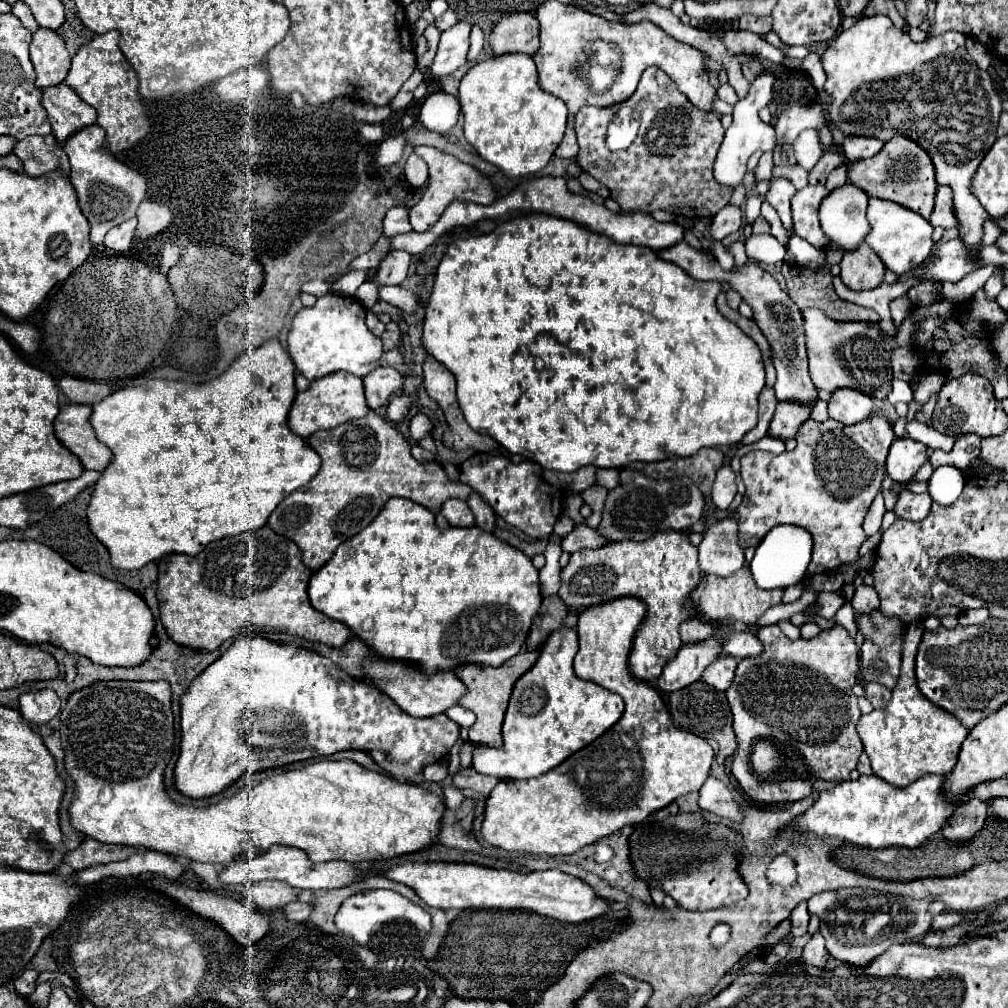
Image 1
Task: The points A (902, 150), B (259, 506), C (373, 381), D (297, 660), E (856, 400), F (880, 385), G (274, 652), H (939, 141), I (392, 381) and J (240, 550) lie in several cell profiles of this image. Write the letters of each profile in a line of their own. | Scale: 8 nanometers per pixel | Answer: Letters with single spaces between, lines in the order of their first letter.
A
B
C I
D G
E
F
H
J

